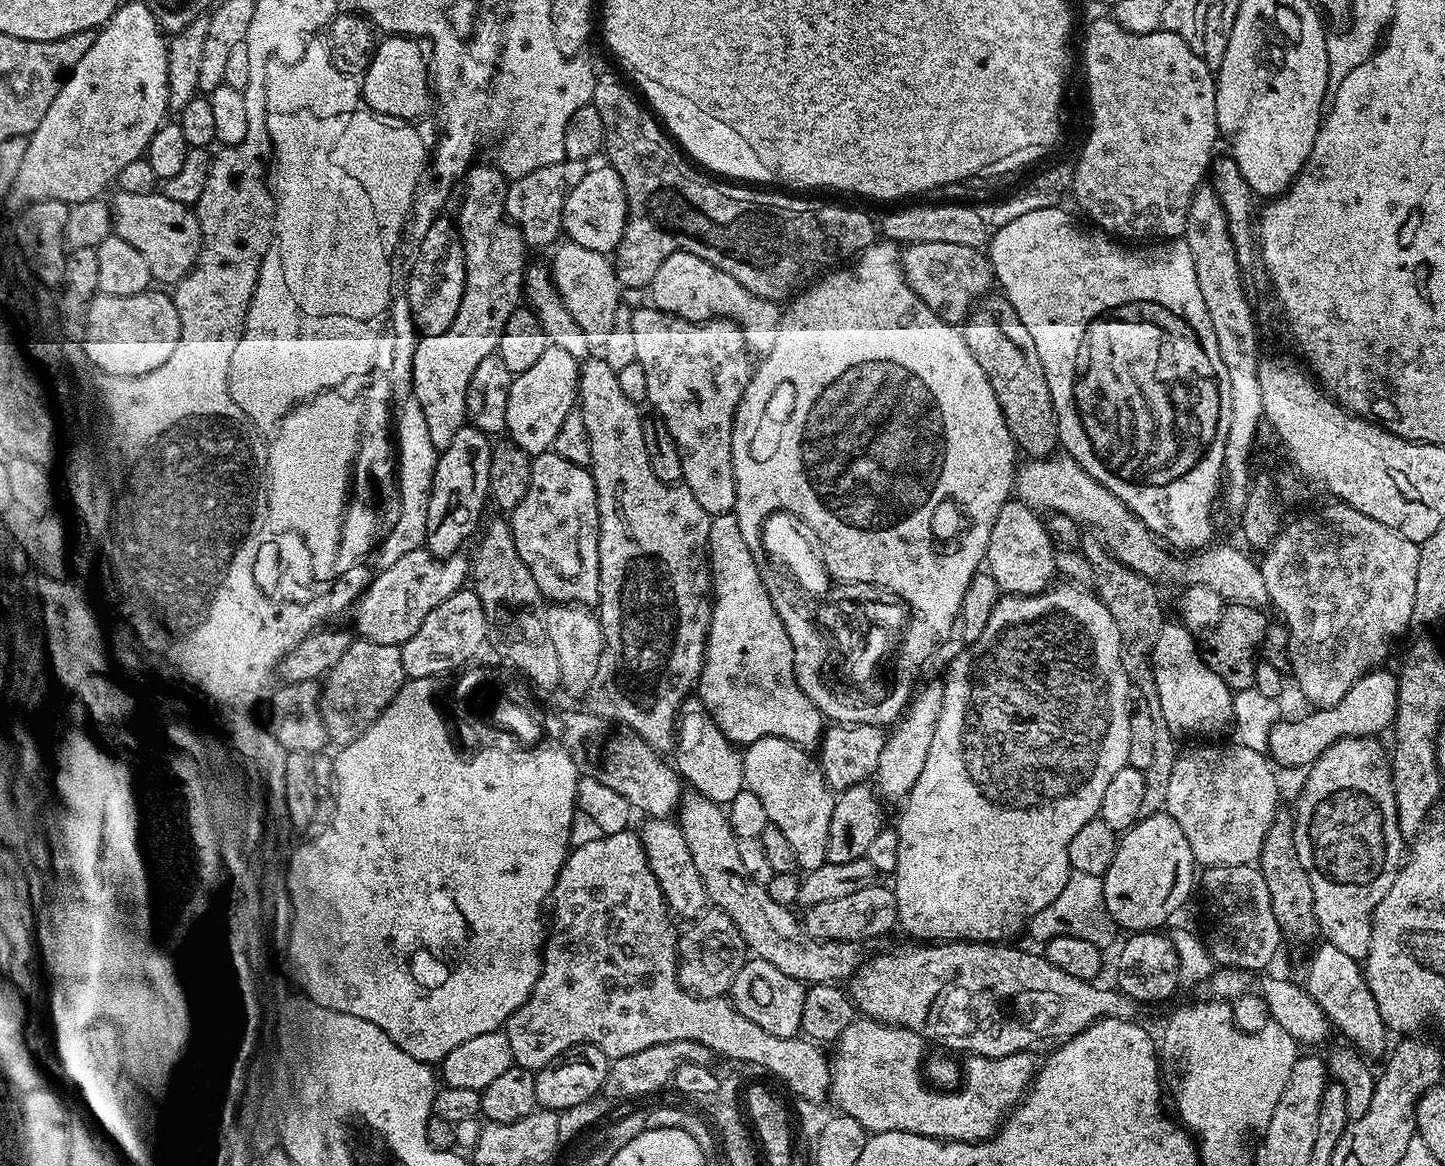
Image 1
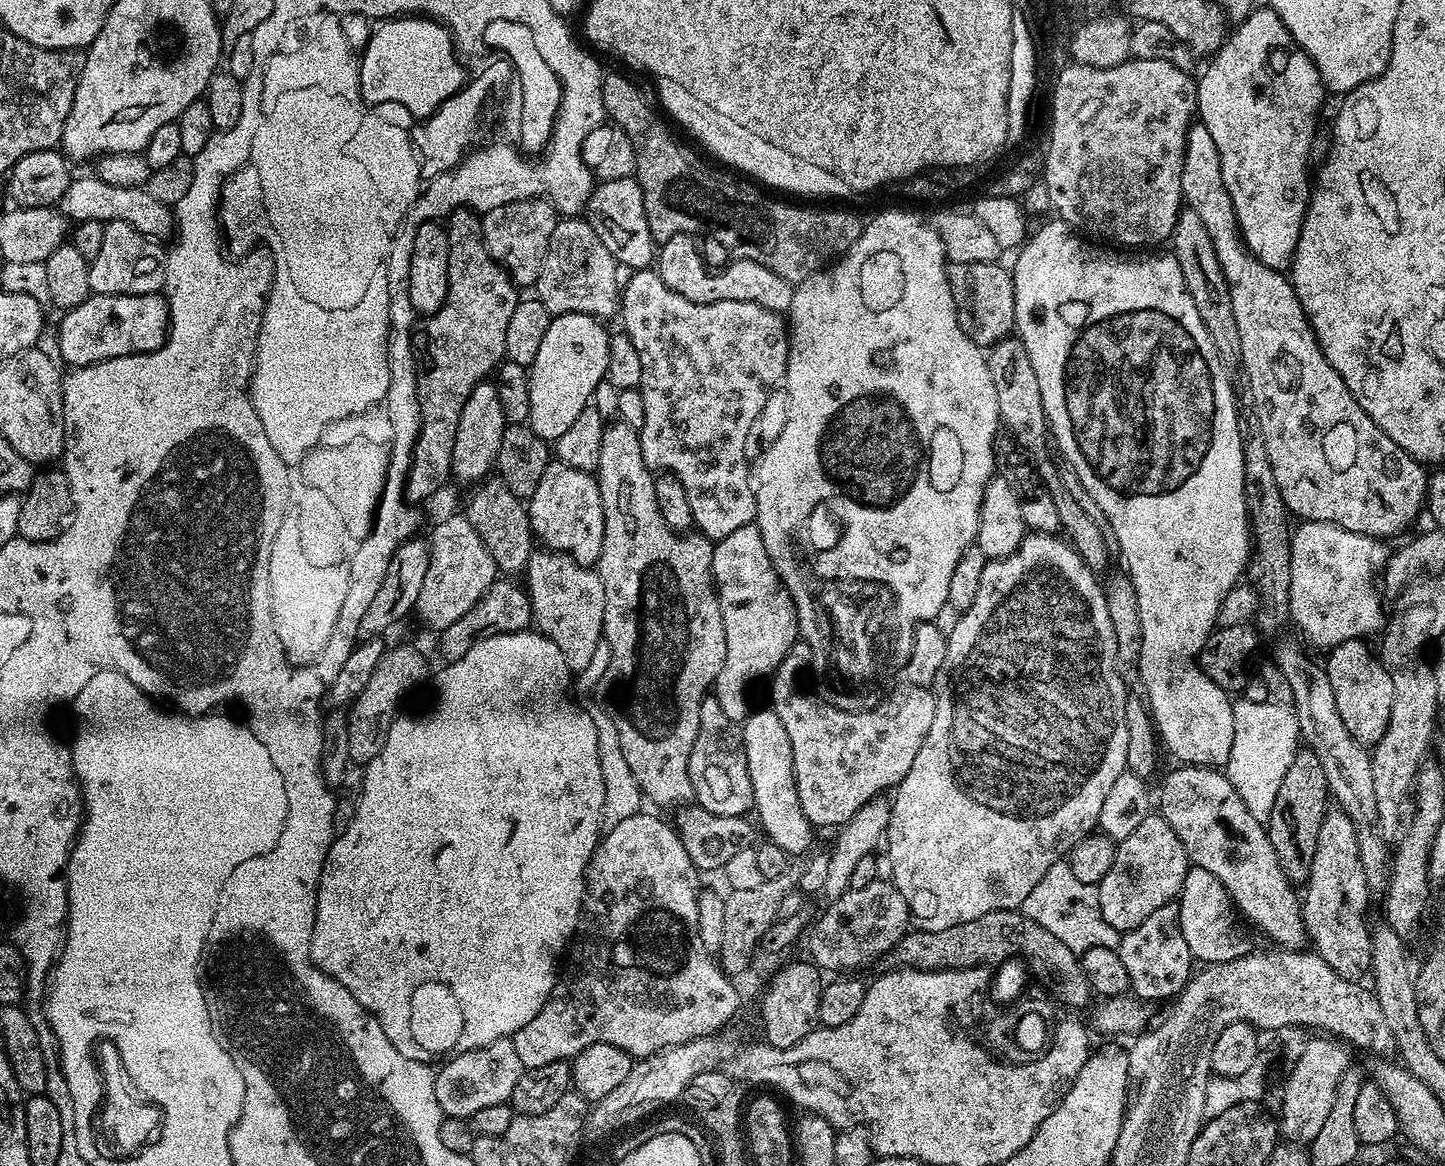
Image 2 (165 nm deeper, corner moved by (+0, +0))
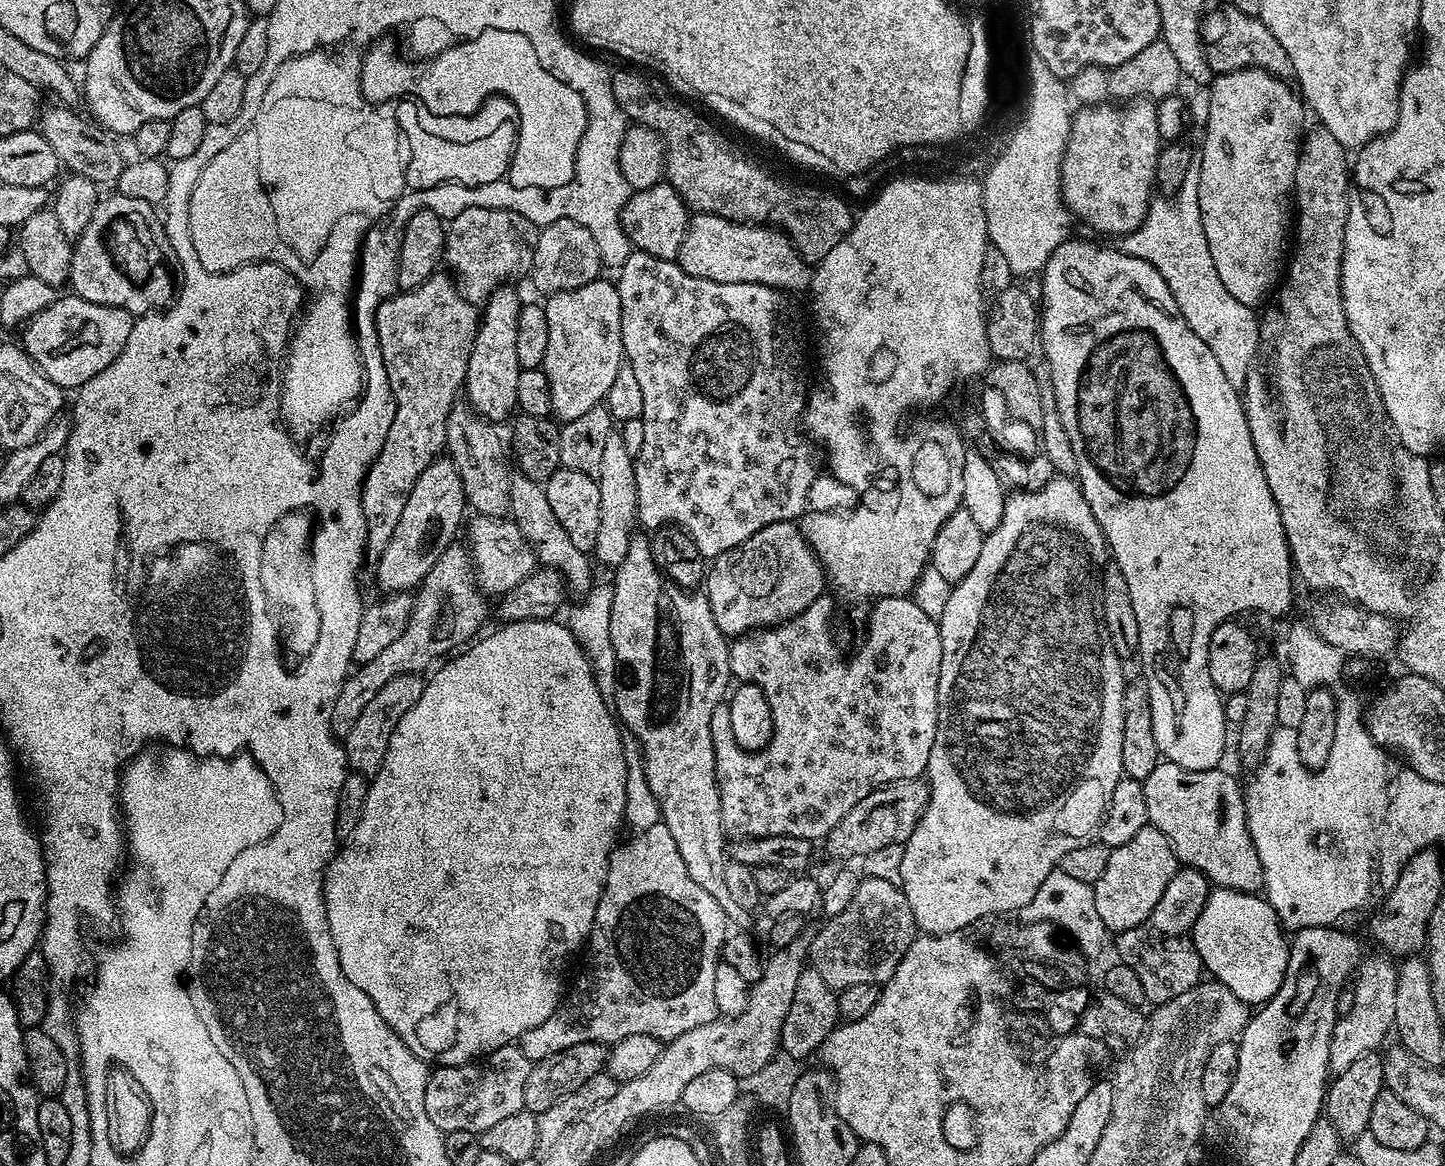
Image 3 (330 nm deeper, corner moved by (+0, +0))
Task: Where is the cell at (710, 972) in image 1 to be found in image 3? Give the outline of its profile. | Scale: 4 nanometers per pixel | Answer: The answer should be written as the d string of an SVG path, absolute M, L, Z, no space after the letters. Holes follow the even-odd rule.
M900 780L896 784L883 784L878 790L866 794L834 830L825 836L822 847L833 856L836 862L852 862L852 859L861 858L879 850L890 843L905 844L918 822L922 818L925 806L928 805L928 781Z

